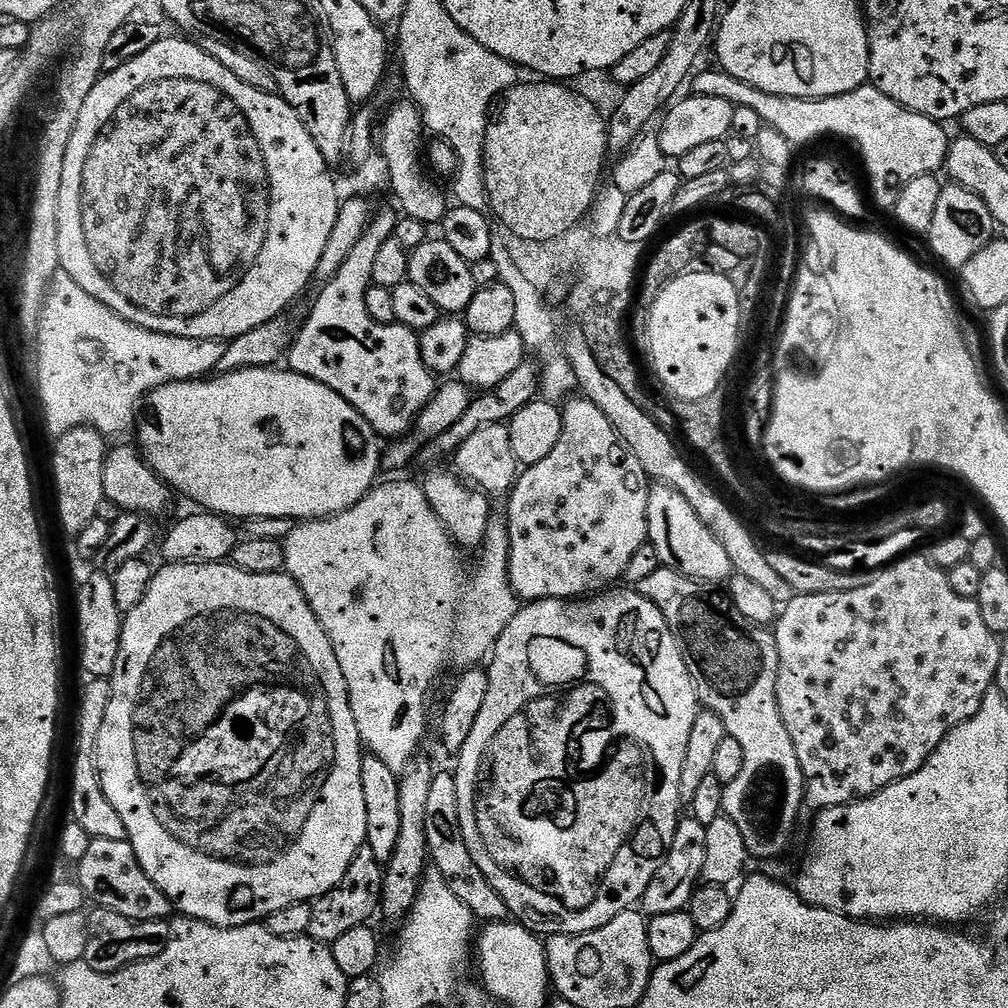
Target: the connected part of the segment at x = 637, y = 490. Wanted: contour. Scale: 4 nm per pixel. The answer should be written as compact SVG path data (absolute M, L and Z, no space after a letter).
M572 398L563 405L562 411L564 417L562 418L561 433L558 434L558 444L554 446L554 450L550 450L550 454L546 454L546 458L542 458L542 462L527 465L517 475L516 482L512 485L510 495L507 497L507 499L509 498L508 517L506 517L508 526L508 578L510 586L515 590L517 597L524 602L570 600L605 591L623 577L630 558L638 552L648 538L646 506L648 505L650 477L647 470L642 466L642 462L638 462L635 454L624 447L620 437L616 435L614 426L606 418L606 414L602 414L602 410L598 410L598 406L594 406L594 402L583 398Z

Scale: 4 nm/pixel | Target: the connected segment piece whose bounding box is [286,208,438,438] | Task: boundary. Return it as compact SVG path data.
M384 208L373 215L362 238L350 250L346 262L342 262L338 274L334 274L334 278L327 280L321 287L324 289L317 294L304 325L295 333L286 357L287 367L291 371L314 382L322 382L322 386L330 386L334 394L346 398L346 402L350 402L350 406L354 406L354 410L358 410L358 414L362 414L362 418L370 422L376 435L381 438L403 437L413 427L421 410L436 395L438 387L437 377L428 369L426 362L422 362L419 335L401 324L374 322L374 318L370 318L370 310L366 310L366 290L373 285L374 254L382 247L382 242L393 239L398 219L397 213L393 212Z

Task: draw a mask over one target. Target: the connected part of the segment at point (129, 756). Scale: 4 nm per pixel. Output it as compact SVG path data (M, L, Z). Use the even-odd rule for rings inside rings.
M231 562L219 564L165 563L163 567L161 572L159 569L153 575L150 590L146 590L146 598L142 598L142 602L138 602L138 606L134 606L134 610L130 610L123 617L124 629L120 635L118 662L114 662L114 674L110 677L112 681L110 707L106 709L106 722L102 722L102 730L98 734L98 742L96 743L96 766L100 769L100 785L106 798L110 798L110 806L114 806L114 810L118 810L118 815L122 817L122 823L126 825L127 841L132 845L142 870L146 870L150 882L154 882L154 886L158 886L158 890L162 890L162 894L166 894L166 898L172 901L172 907L179 915L213 924L215 928L237 928L263 922L267 916L274 914L274 910L283 910L285 906L294 906L294 902L302 902L303 904L314 902L322 894L334 890L334 886L338 886L338 882L342 882L342 874L346 874L350 862L356 857L358 850L365 847L366 794L362 794L364 756L362 755L358 726L354 722L354 710L350 706L346 678L342 674L342 666L338 666L338 658L334 654L334 646L330 642L326 630L322 630L322 626L316 621L316 615L306 594L302 594L298 582L294 582L294 578L288 575L287 571L281 570L274 574L250 574L246 570L237 568Z

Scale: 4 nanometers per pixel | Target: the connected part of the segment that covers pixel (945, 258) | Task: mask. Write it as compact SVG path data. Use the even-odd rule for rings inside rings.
M945 183L938 194L938 206L934 209L934 222L930 222L930 230L926 240L932 252L944 264L953 270L959 270L982 248L997 235L998 225L990 214L986 202L978 198L961 184Z

